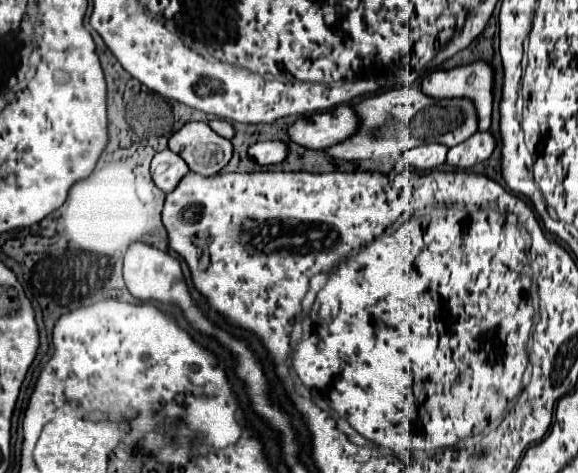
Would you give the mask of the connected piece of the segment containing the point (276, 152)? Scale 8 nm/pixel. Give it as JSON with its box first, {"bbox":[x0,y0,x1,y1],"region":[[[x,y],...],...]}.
{"bbox":[248,141,286,165],"region":[[[266,141],[266,143],[254,143],[248,147],[248,155],[258,165],[272,165],[282,163],[286,157],[286,145],[280,141]]]}

